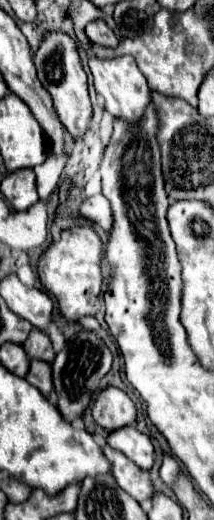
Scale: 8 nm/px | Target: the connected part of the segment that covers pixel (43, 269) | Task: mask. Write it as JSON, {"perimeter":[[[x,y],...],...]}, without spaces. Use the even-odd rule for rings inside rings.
{"perimeter":[[[76,226],[62,230],[60,240],[42,254],[38,262],[38,278],[48,292],[52,292],[60,304],[60,314],[68,322],[76,322],[82,316],[94,314],[90,294],[100,294],[102,288],[102,256],[104,244],[92,226]]]}

